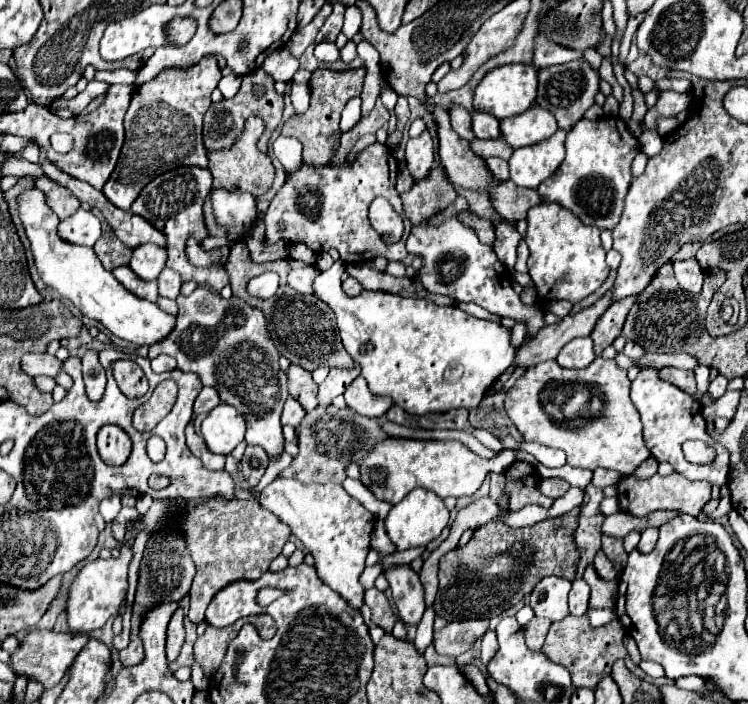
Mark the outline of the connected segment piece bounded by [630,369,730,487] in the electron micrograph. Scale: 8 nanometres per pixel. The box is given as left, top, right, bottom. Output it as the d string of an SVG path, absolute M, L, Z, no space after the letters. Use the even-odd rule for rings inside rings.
M642 369L638 373L638 377L632 381L632 389L630 389L630 399L640 413L640 419L644 425L644 441L650 447L652 456L658 462L670 463L686 479L706 479L712 485L722 487L726 483L728 469L730 469L730 453L708 435L700 403L692 401L692 397L688 397L684 391L676 389L674 385L660 381L660 377L656 377L656 373L658 373L658 369ZM688 439L700 439L700 441L706 441L708 445L712 445L718 453L716 459L708 465L688 463L682 453L682 443Z

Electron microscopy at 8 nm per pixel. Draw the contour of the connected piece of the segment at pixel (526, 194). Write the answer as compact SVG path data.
M508 181L500 185L500 189L496 189L496 211L508 221L526 219L528 209L532 207L532 195L534 195L534 205L540 205L542 197L538 195L538 191L518 187L512 181Z

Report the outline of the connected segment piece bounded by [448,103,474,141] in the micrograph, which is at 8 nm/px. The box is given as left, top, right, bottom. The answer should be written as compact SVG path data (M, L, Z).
M452 103L450 105L450 123L452 123L452 129L460 135L460 137L464 137L466 141L472 141L474 137L472 137L472 129L470 129L470 113L462 107L462 105L456 105L456 103Z

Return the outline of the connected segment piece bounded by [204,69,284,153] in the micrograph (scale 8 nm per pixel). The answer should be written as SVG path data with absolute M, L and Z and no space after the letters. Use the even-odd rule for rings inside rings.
M256 69L256 73L250 73L250 75L246 75L242 79L242 85L240 85L238 93L232 99L222 99L218 103L212 103L210 109L206 111L206 115L204 115L204 147L208 147L208 149L230 147L232 141L234 141L234 137L242 133L244 119L250 117L250 115L260 115L266 121L266 131L258 139L258 149L266 153L268 151L270 133L280 123L282 109L284 109L284 99L282 99L282 95L276 93L274 79L270 75L266 75L262 69Z

